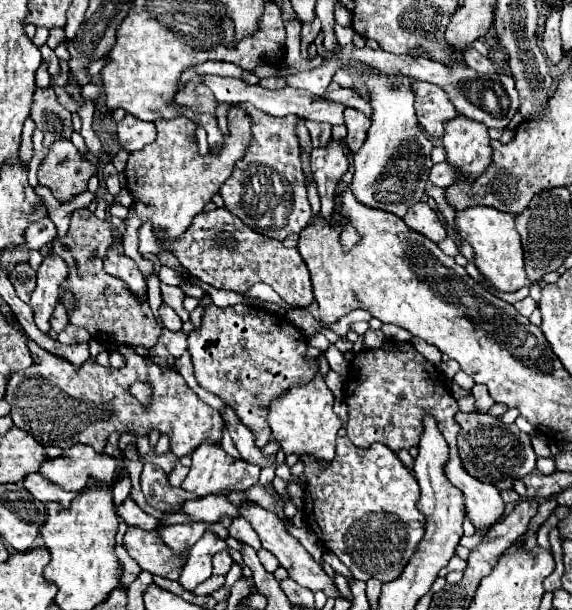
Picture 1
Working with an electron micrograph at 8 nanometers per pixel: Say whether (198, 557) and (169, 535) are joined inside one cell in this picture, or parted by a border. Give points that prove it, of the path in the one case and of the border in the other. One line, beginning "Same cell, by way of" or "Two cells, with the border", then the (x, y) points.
Two cells, with the border (188, 551), (209, 530), (214, 532), (218, 539), (225, 541)

